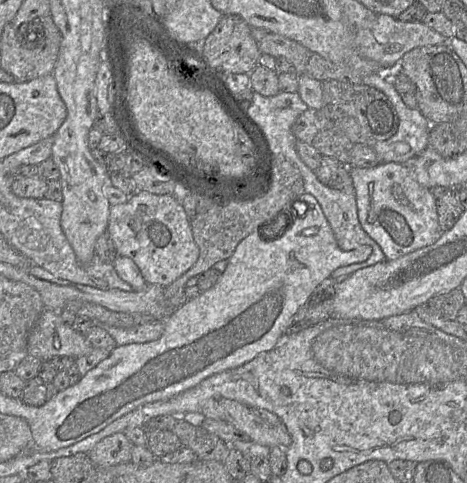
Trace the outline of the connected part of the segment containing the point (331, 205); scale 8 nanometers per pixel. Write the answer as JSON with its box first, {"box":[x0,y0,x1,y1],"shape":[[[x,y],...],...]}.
{"box":[294,161,385,280],"shape":[[[303,161],[298,162],[298,164],[294,164],[294,166],[298,168],[303,178],[305,193],[313,195],[321,206],[321,209],[332,228],[338,247],[343,251],[351,251],[361,246],[370,246],[372,248],[371,254],[367,260],[339,267],[332,272],[331,278],[335,280],[342,280],[355,273],[357,270],[385,261],[385,255],[380,247],[365,233],[360,225],[354,193],[331,189],[325,186],[318,180],[315,172]]]}

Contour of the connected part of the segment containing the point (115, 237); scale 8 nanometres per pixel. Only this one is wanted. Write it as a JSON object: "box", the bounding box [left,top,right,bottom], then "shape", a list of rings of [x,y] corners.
{"box":[108,190,199,287],"shape":[[[138,190],[126,203],[110,205],[108,227],[117,255],[132,259],[147,285],[168,287],[188,271],[199,257],[190,220],[172,195]]]}

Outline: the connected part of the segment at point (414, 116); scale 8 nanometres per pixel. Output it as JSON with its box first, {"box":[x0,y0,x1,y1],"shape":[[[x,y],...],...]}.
{"box":[362,73,431,163],"shape":[[[377,73],[364,76],[362,83],[382,91],[394,105],[399,118],[397,132],[389,139],[378,141],[373,145],[378,161],[380,163],[410,163],[410,161],[420,154],[428,146],[431,123],[423,116],[418,108],[409,108],[396,91],[391,80],[391,73]]]}

